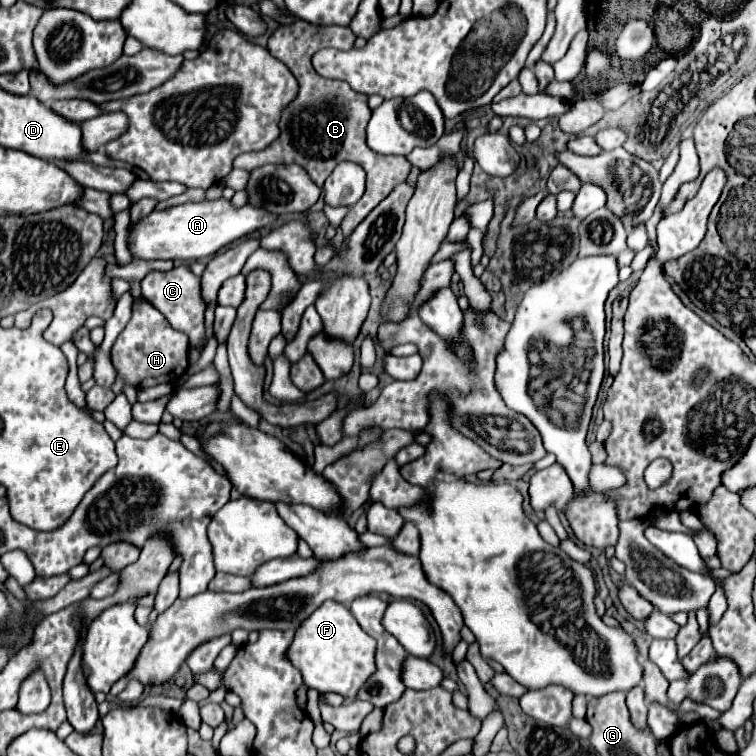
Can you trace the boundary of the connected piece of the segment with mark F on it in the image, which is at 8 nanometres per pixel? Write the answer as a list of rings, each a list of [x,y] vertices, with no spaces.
[[[326,601],[324,607],[318,607],[296,631],[296,637],[288,649],[290,661],[300,667],[304,683],[318,693],[338,693],[346,699],[356,699],[356,691],[364,687],[370,675],[376,673],[376,663],[374,663],[374,651],[376,651],[376,639],[372,639],[368,633],[362,631],[362,627],[356,623],[354,615],[350,613],[348,607],[336,603],[336,601]]]

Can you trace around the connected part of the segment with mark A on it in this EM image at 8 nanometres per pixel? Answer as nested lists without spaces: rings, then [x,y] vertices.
[[[220,197],[216,201],[200,201],[200,203],[184,203],[178,207],[170,207],[166,211],[152,211],[144,217],[128,237],[130,253],[136,259],[172,259],[172,261],[196,261],[214,255],[220,247],[230,245],[232,241],[246,237],[262,227],[268,227],[278,217],[270,211],[258,207],[234,207],[232,201]]]

